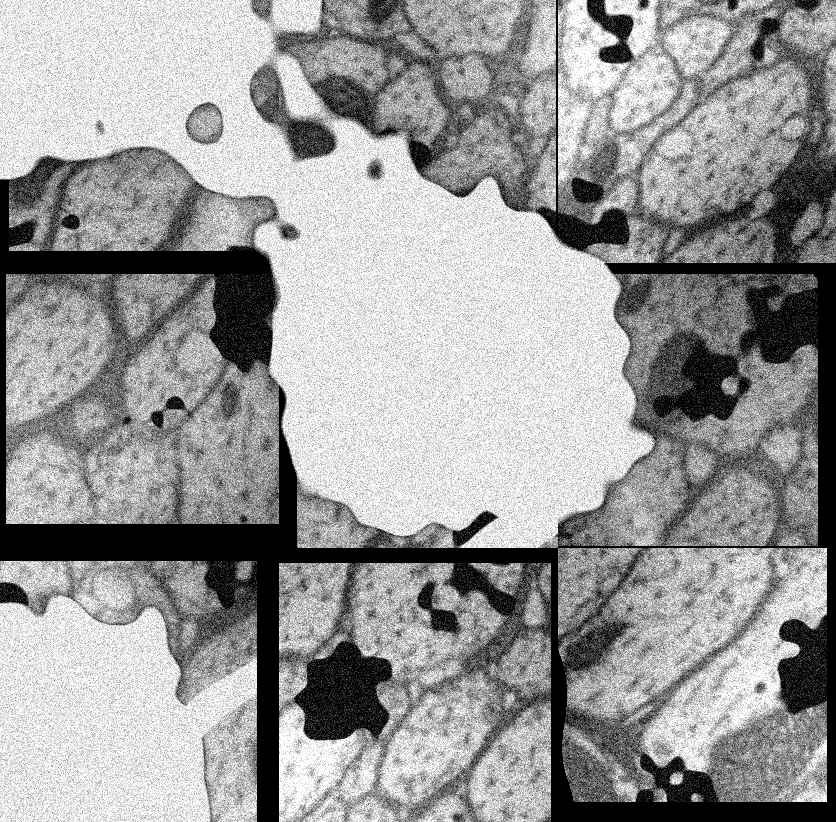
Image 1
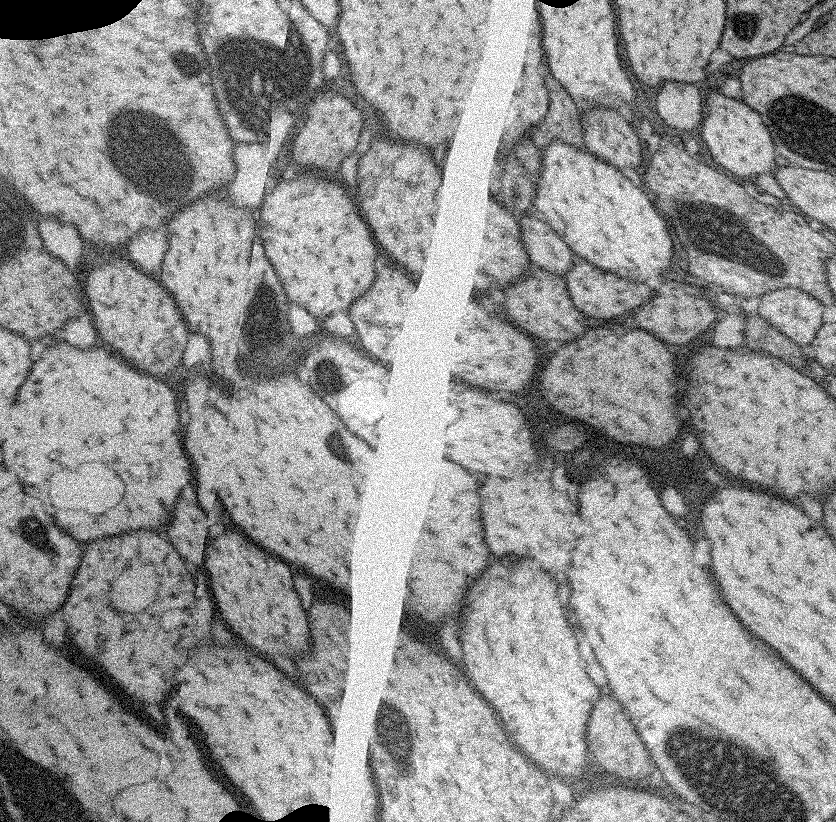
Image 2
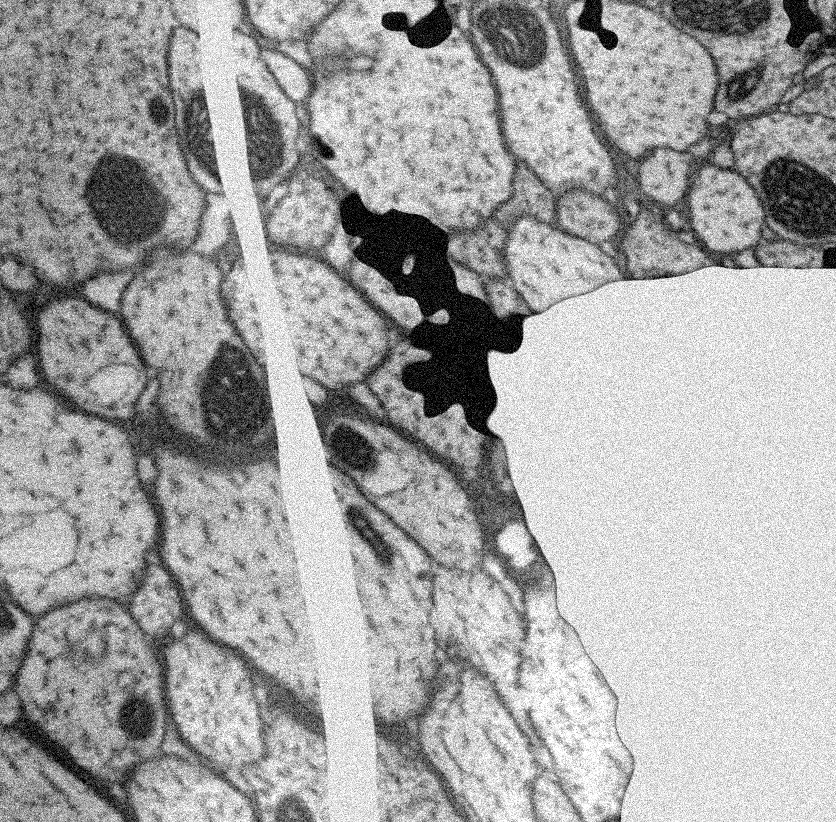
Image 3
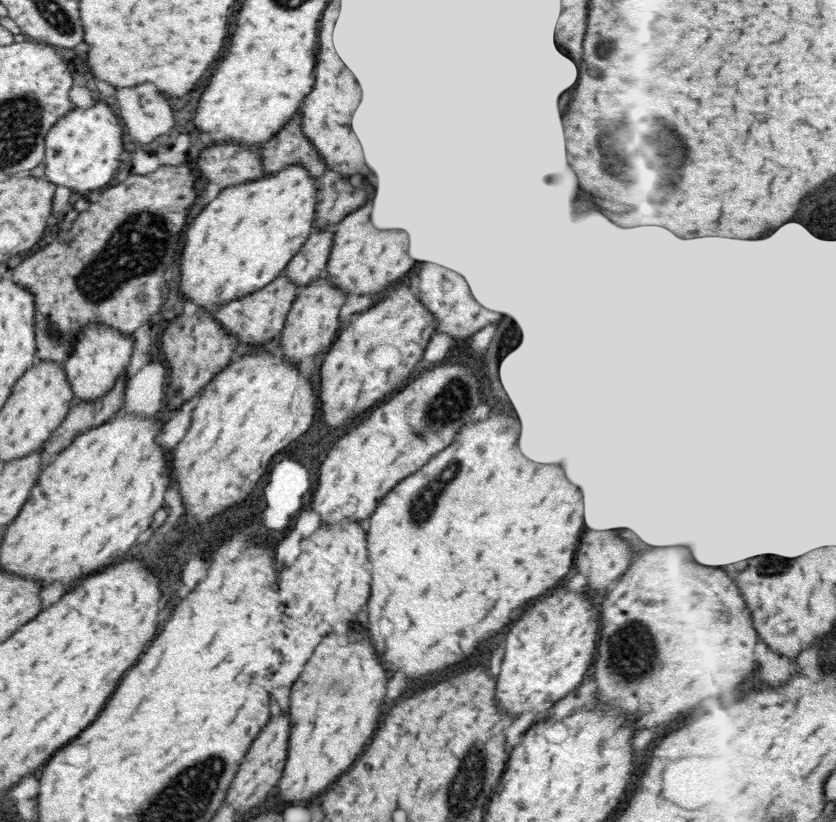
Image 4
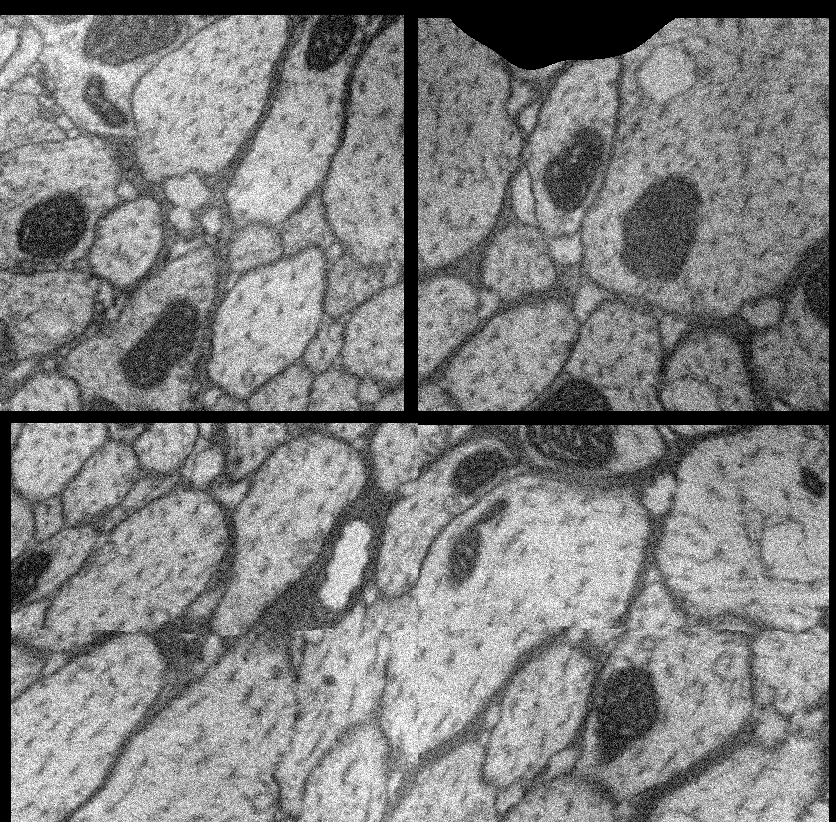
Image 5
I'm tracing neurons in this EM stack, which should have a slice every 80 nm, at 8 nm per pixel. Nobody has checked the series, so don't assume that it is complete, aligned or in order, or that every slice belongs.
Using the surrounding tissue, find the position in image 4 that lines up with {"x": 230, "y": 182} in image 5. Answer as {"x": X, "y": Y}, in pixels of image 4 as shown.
{"x": 192, "y": 112}

